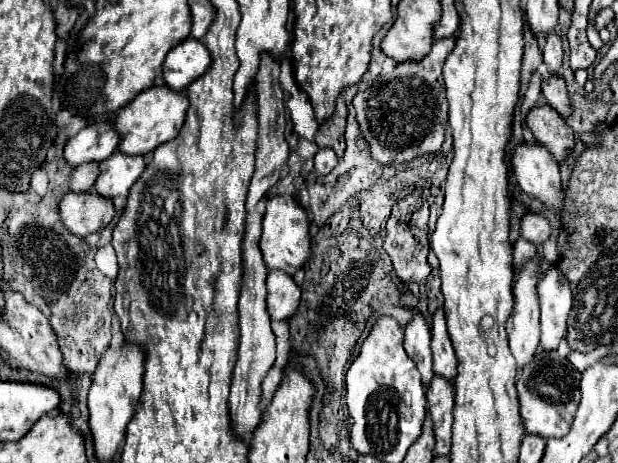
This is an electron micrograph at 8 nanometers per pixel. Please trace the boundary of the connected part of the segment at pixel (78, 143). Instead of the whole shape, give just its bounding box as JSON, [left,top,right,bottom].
[64,122,120,168]

